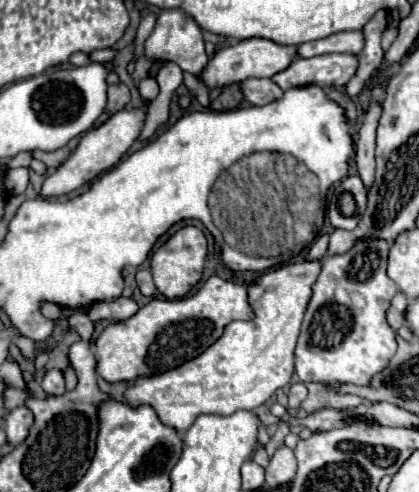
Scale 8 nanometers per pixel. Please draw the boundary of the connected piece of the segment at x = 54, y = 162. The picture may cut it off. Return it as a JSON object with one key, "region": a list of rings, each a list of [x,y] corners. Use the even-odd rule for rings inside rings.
{"region":[[[67,148],[67,152],[61,152],[61,150],[57,150],[57,152],[41,152],[41,150],[35,150],[33,152],[33,158],[45,162],[49,168],[55,170],[55,168],[59,168],[67,160],[69,154],[71,154],[71,148]]]}

